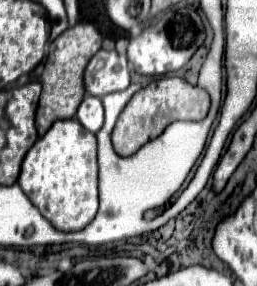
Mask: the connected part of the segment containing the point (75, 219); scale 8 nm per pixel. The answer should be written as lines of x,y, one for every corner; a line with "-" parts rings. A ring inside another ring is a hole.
77,118
57,120
27,152
17,182
57,230
73,232
85,228
99,208
95,134
87,132

